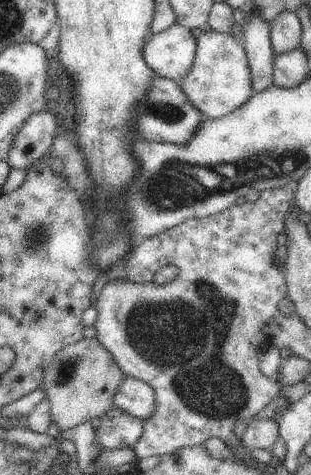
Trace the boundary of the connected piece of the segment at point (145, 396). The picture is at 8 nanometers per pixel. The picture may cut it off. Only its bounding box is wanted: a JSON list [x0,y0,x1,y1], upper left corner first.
[112,376,155,419]

